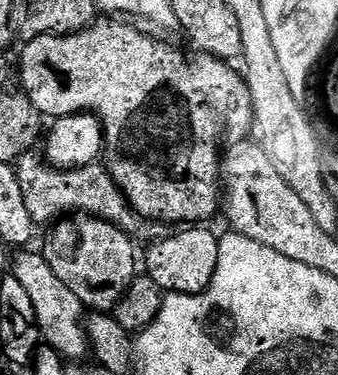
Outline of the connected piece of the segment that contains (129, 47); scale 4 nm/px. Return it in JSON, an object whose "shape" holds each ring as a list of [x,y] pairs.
{"shape":[[[100,17],[95,20],[93,26],[76,31],[73,35],[43,35],[37,39],[27,40],[23,44],[24,52],[18,58],[20,73],[20,86],[30,101],[44,117],[59,117],[61,115],[97,115],[100,123],[104,126],[106,136],[106,155],[112,158],[110,170],[112,179],[124,192],[126,201],[136,211],[137,215],[145,221],[153,219],[156,223],[180,223],[176,225],[204,225],[216,215],[216,210],[222,207],[222,148],[220,149],[220,138],[225,135],[230,141],[247,140],[254,131],[256,121],[256,109],[252,100],[252,93],[248,88],[247,78],[235,71],[235,66],[229,65],[225,60],[216,59],[213,55],[205,53],[197,54],[197,59],[188,60],[176,47],[163,43],[155,34],[143,35],[139,26],[125,21],[120,17]]]}

